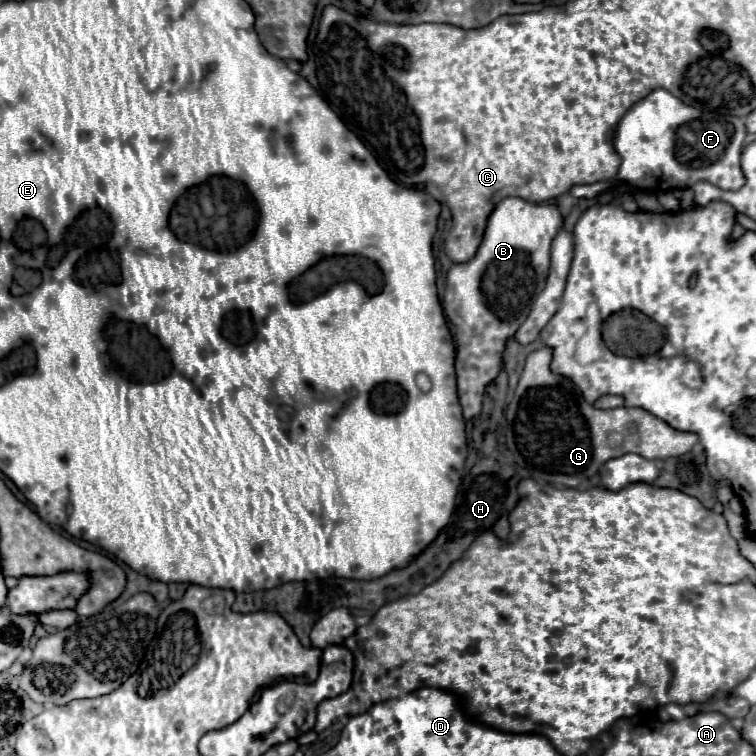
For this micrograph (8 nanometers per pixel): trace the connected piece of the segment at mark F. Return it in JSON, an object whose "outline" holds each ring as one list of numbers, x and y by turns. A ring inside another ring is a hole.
{"outline":[[656,88,642,100,638,100,638,104,634,104,618,124,618,132,616,132,616,140,614,140,614,148,622,160,618,178,626,180,634,188,646,190,646,192,648,190,650,192,684,190,684,188,694,186,698,180,708,180,722,190,738,190,746,182,744,172,740,168,740,152,742,152,746,134,748,132,744,126,744,118,716,116,712,112,708,112,708,116,706,116,706,114,702,114,702,110,684,104,682,100,672,96,668,90]]}

